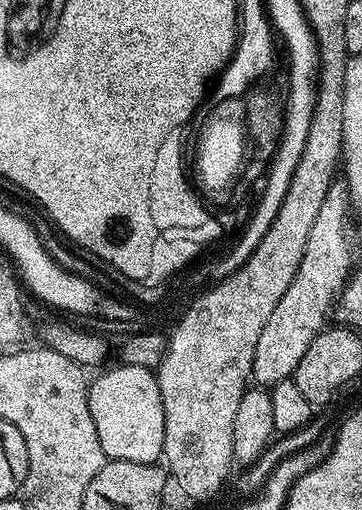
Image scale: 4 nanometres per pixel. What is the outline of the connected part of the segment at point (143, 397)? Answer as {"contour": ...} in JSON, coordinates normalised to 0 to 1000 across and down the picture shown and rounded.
{"contour":[[[315,716],[315,724],[293,722],[279,727],[293,731],[273,733],[268,741],[260,737],[246,749],[251,822],[262,822],[262,845],[273,845],[282,890],[351,908],[420,912],[442,906],[456,886],[456,831],[431,729],[406,720]]]}

